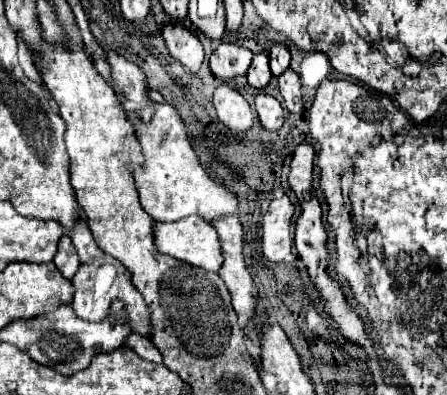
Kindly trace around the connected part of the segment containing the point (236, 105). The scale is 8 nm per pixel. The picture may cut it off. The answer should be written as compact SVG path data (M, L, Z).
M227 84L217 86L213 96L219 122L233 132L247 132L253 126L253 112L247 100Z

